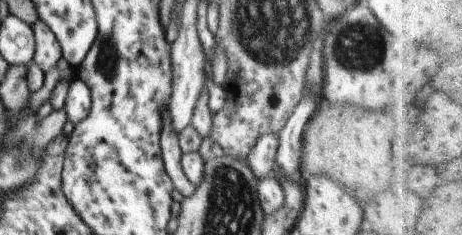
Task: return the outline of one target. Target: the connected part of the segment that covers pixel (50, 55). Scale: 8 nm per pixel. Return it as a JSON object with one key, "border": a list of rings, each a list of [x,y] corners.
{"border":[[[38,20],[31,25],[34,34],[34,62],[44,73],[50,71],[62,57],[57,39],[50,30]]]}

